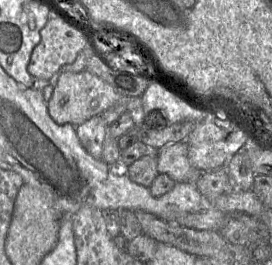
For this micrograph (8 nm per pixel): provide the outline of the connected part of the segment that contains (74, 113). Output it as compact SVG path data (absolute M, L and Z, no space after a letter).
M83 70L81 72L61 72L58 75L52 96L47 102L47 109L55 123L59 125L69 123L76 127L94 116L101 115L114 105L126 105L130 113L138 115L138 124L140 123L140 115L142 114L140 97L123 96L101 78Z

